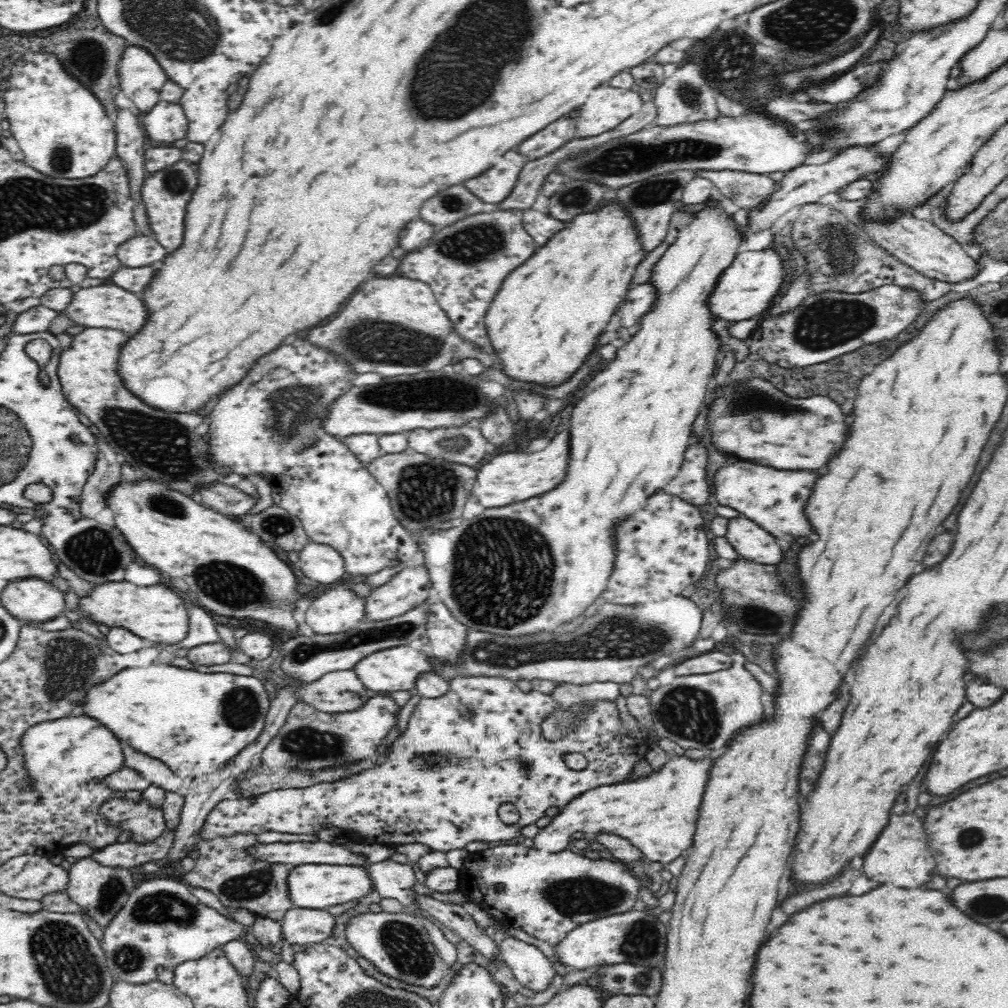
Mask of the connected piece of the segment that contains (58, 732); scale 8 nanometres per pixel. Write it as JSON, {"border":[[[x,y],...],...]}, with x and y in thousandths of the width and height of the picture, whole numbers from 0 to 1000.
{"border":[[[85,708],[71,709],[32,720],[22,730],[22,743],[26,747],[29,767],[32,767],[32,771],[40,780],[47,780],[50,776],[58,774],[58,768],[62,770],[73,764],[81,764],[81,768],[89,772],[103,774],[125,761],[121,734],[117,733],[111,723],[101,718],[101,715]]]}

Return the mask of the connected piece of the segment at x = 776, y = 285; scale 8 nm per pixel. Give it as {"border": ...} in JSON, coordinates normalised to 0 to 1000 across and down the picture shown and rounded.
{"border":[[[770,243],[757,249],[734,250],[724,266],[712,278],[709,292],[704,296],[704,307],[712,316],[721,319],[742,317],[756,312],[760,306],[765,306],[780,276],[780,264],[787,262],[776,258],[770,249]]]}

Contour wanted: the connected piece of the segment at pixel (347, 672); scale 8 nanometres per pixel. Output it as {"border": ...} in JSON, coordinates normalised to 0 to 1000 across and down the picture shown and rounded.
{"border":[[[341,664],[324,667],[317,673],[304,678],[303,682],[299,686],[299,692],[304,698],[311,700],[317,706],[324,706],[327,708],[333,708],[333,706],[349,706],[356,700],[359,700],[359,698],[361,698],[366,692],[369,692],[369,690],[373,690],[373,686],[367,687],[367,684],[363,682],[363,680],[361,680],[351,664]]]}

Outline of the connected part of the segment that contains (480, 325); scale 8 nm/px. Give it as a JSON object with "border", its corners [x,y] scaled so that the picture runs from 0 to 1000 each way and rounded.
{"border":[[[494,208],[490,210],[478,210],[468,213],[466,216],[458,216],[452,222],[437,228],[427,242],[417,248],[405,250],[396,257],[395,272],[399,275],[409,276],[421,280],[429,286],[432,297],[436,300],[443,316],[447,319],[447,325],[451,331],[461,339],[468,341],[472,347],[491,351],[490,342],[484,334],[481,315],[494,290],[498,287],[500,277],[518,260],[522,260],[532,248],[530,237],[521,229],[517,221],[516,212],[510,208]]]}

